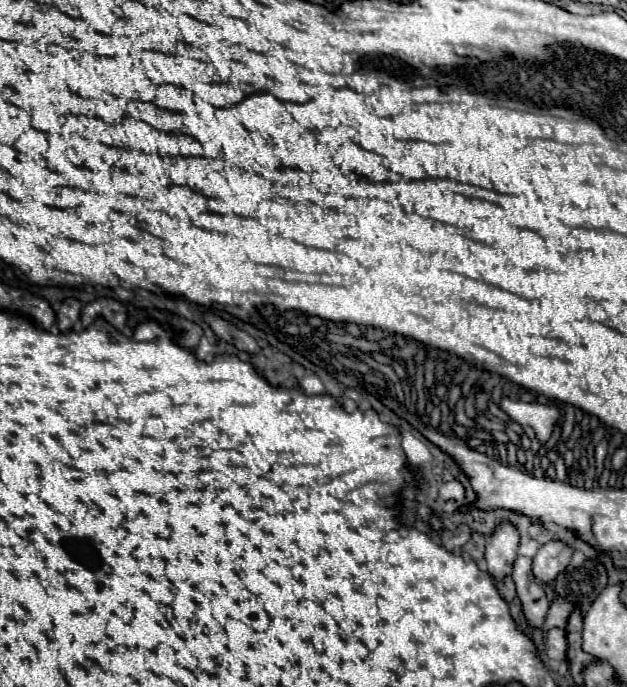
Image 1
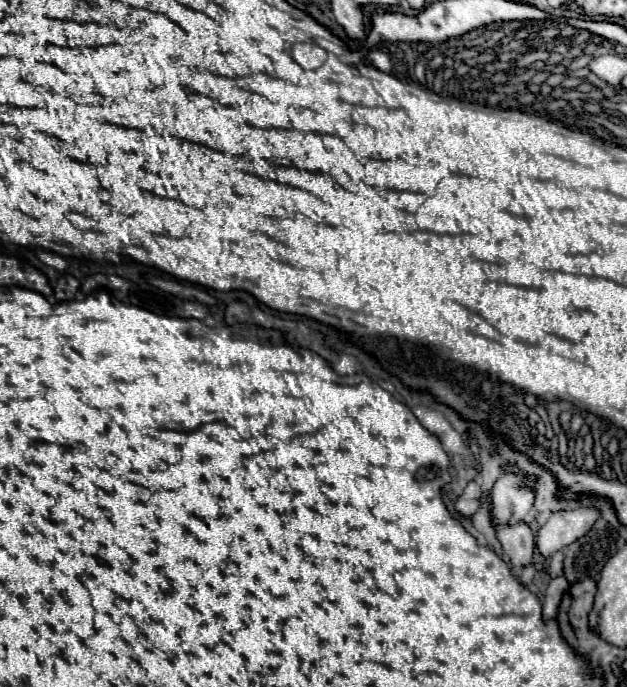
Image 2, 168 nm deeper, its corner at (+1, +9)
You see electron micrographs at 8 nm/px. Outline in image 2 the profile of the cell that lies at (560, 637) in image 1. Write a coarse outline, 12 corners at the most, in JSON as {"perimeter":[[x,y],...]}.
{"perimeter":[[564,575],[552,577],[544,593],[544,619],[556,617],[568,589]]}

